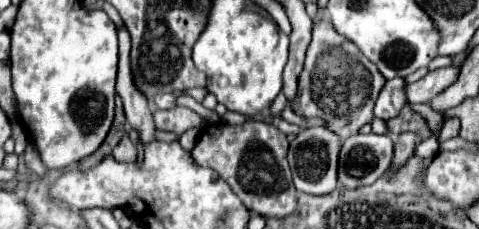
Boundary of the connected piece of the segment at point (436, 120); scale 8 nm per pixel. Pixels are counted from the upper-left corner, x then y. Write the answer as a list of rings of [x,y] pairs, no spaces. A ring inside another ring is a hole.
[[[410,105],[414,111],[418,111],[418,113],[422,113],[426,119],[428,119],[428,123],[430,123],[430,127],[436,131],[436,135],[438,135],[438,131],[441,131],[444,120],[441,115],[438,113],[434,113],[428,105]]]

